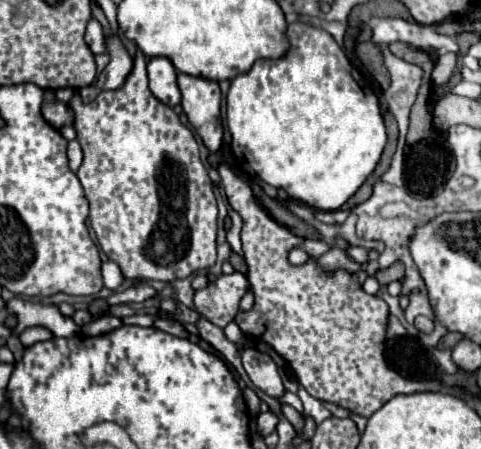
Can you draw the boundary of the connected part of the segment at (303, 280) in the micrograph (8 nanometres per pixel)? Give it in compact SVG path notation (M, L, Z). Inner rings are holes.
M220 166L220 178L222 186L226 190L226 198L230 206L242 216L244 228L242 228L242 248L244 248L244 260L248 266L248 280L254 288L256 302L250 312L240 312L236 316L236 324L242 332L252 334L254 338L270 344L298 376L298 382L306 388L306 392L318 400L334 402L338 406L344 406L356 414L362 414L370 418L376 410L380 410L392 396L398 394L410 394L420 390L440 390L442 384L438 380L432 382L420 382L420 380L406 380L398 372L390 370L384 364L384 336L386 336L386 322L388 322L388 306L384 300L376 296L368 296L358 284L356 276L346 272L334 272L324 274L316 268L314 262L308 262L306 266L290 266L286 256L288 252L302 240L294 236L288 228L274 222L264 208L260 208L254 200L252 188L238 178L228 166Z

